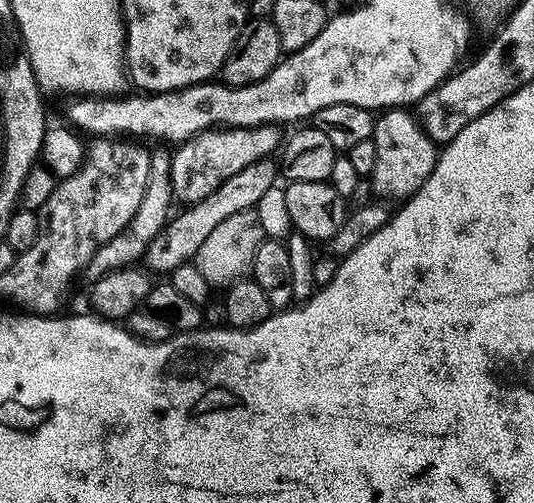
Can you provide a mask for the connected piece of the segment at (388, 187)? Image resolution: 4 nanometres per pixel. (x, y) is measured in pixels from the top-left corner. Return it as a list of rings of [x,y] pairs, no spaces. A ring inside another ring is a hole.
[[[388,108],[376,118],[376,127],[372,129],[371,139],[377,156],[374,157],[374,168],[370,175],[372,190],[380,200],[403,203],[417,194],[422,184],[432,175],[438,157],[437,143],[432,142],[420,127],[415,117],[408,115],[404,108]]]

